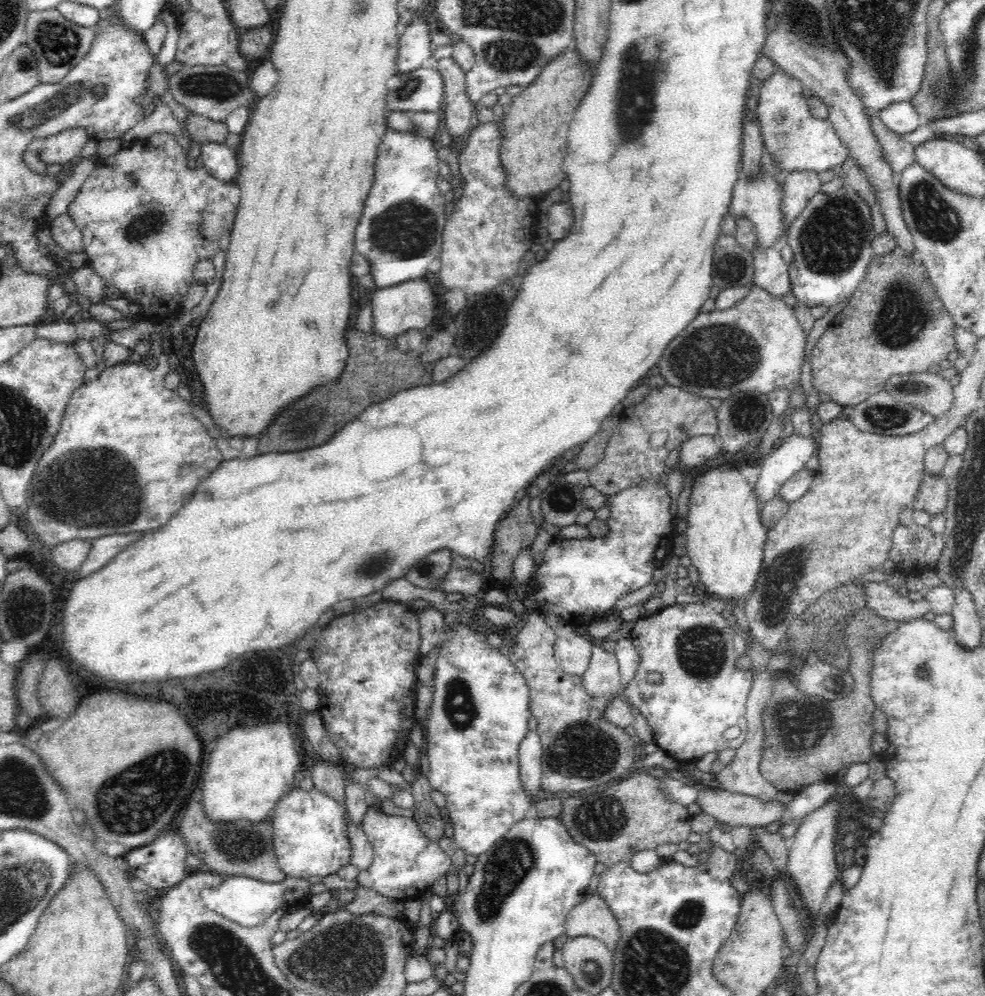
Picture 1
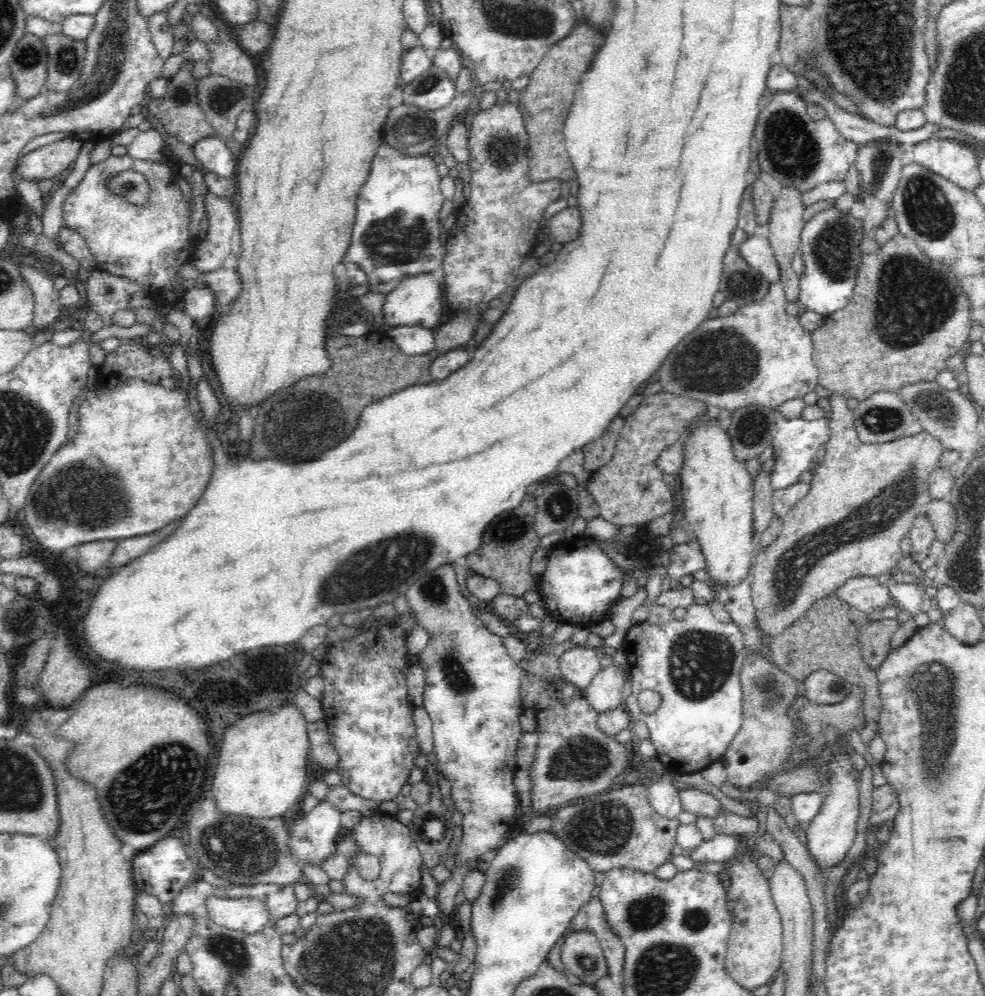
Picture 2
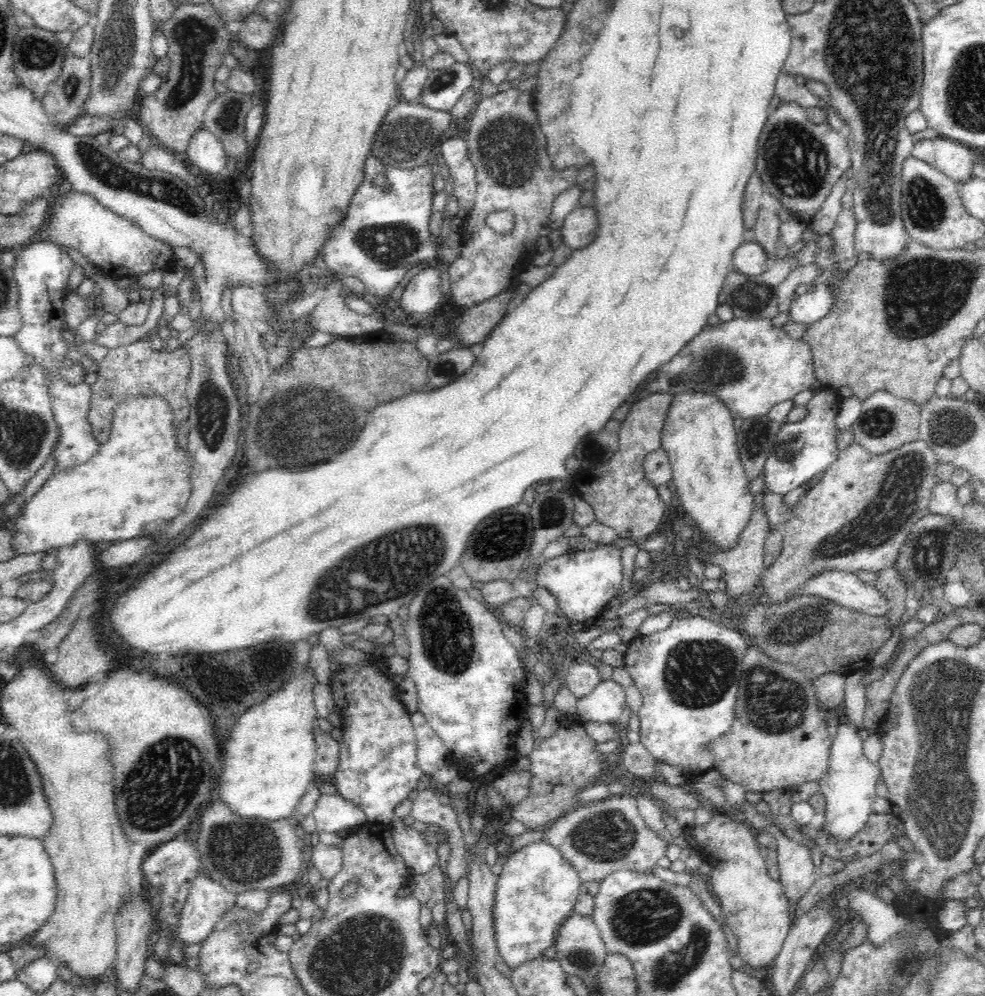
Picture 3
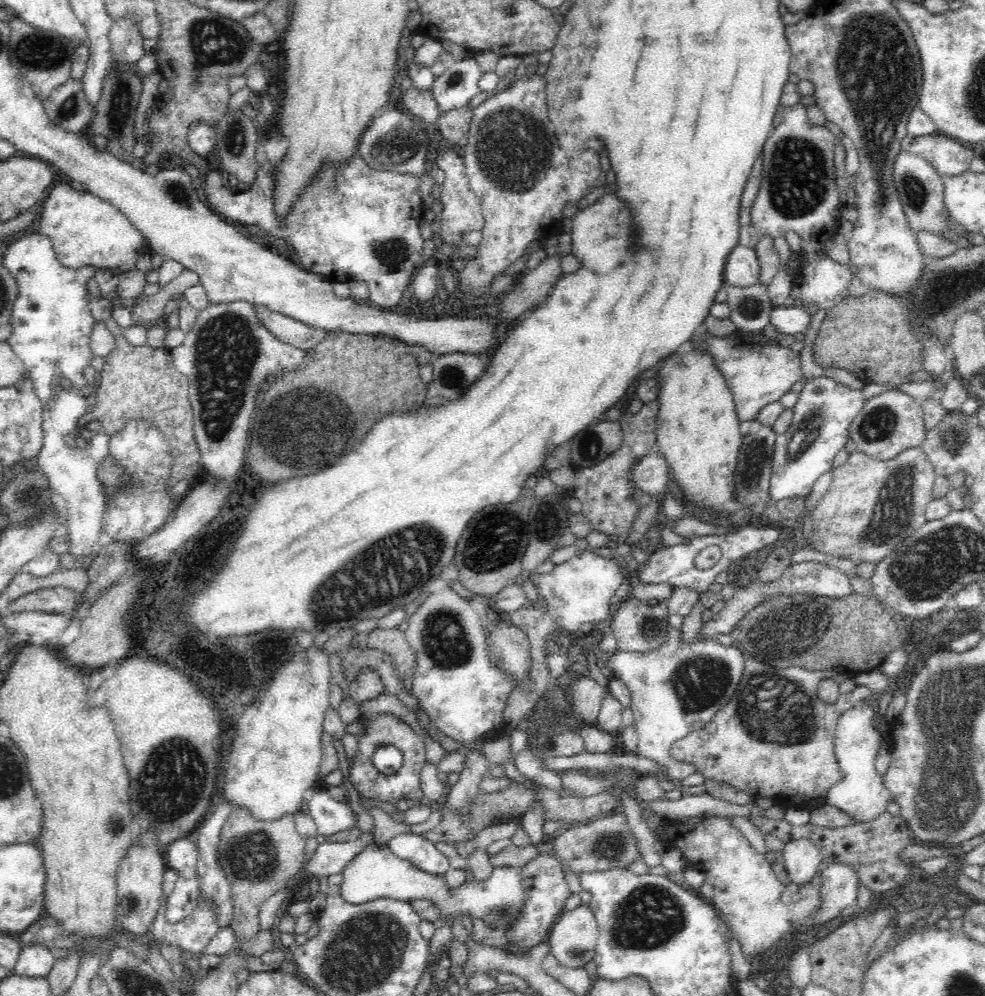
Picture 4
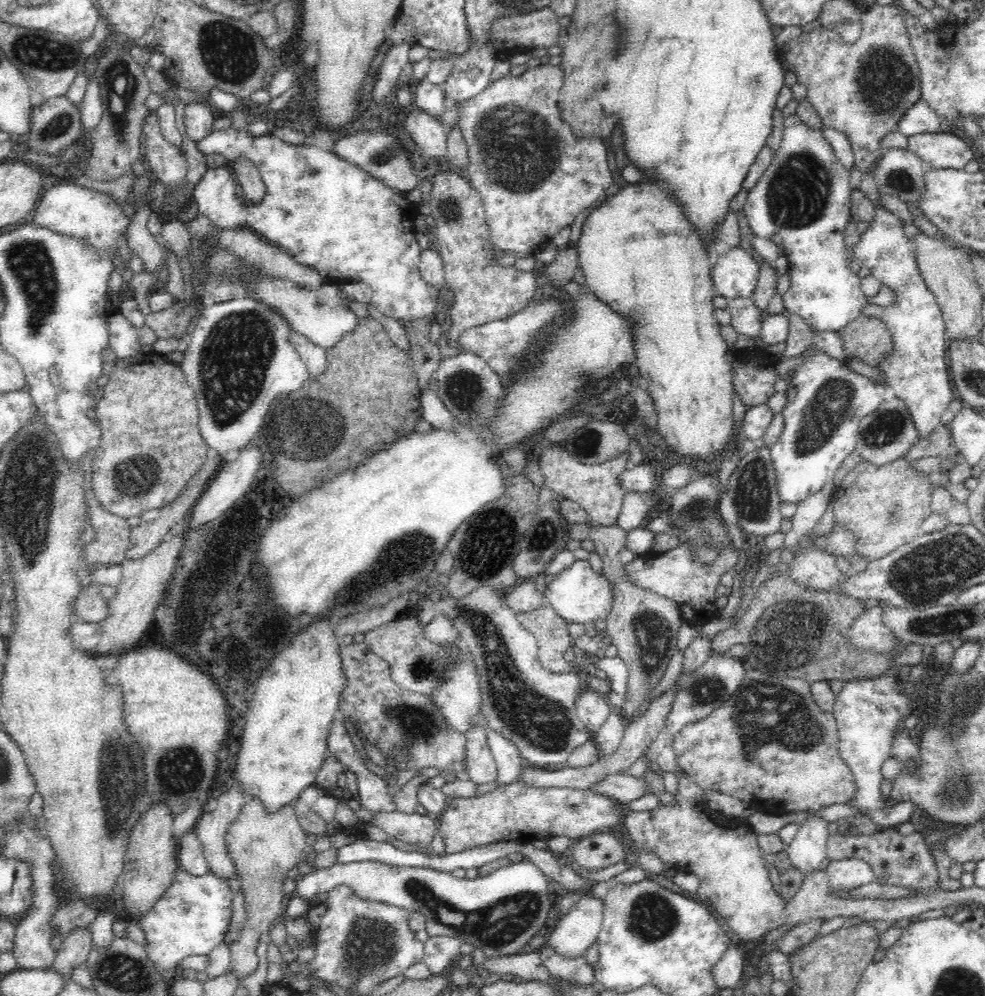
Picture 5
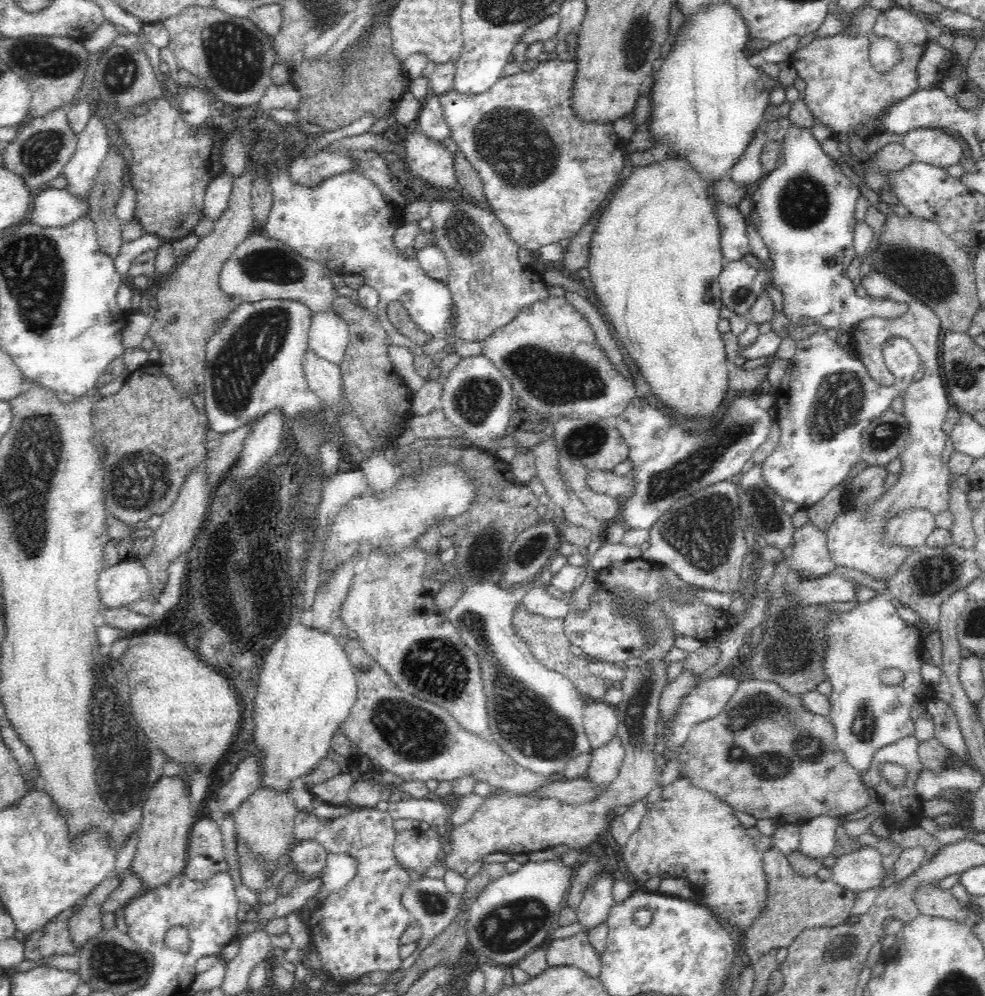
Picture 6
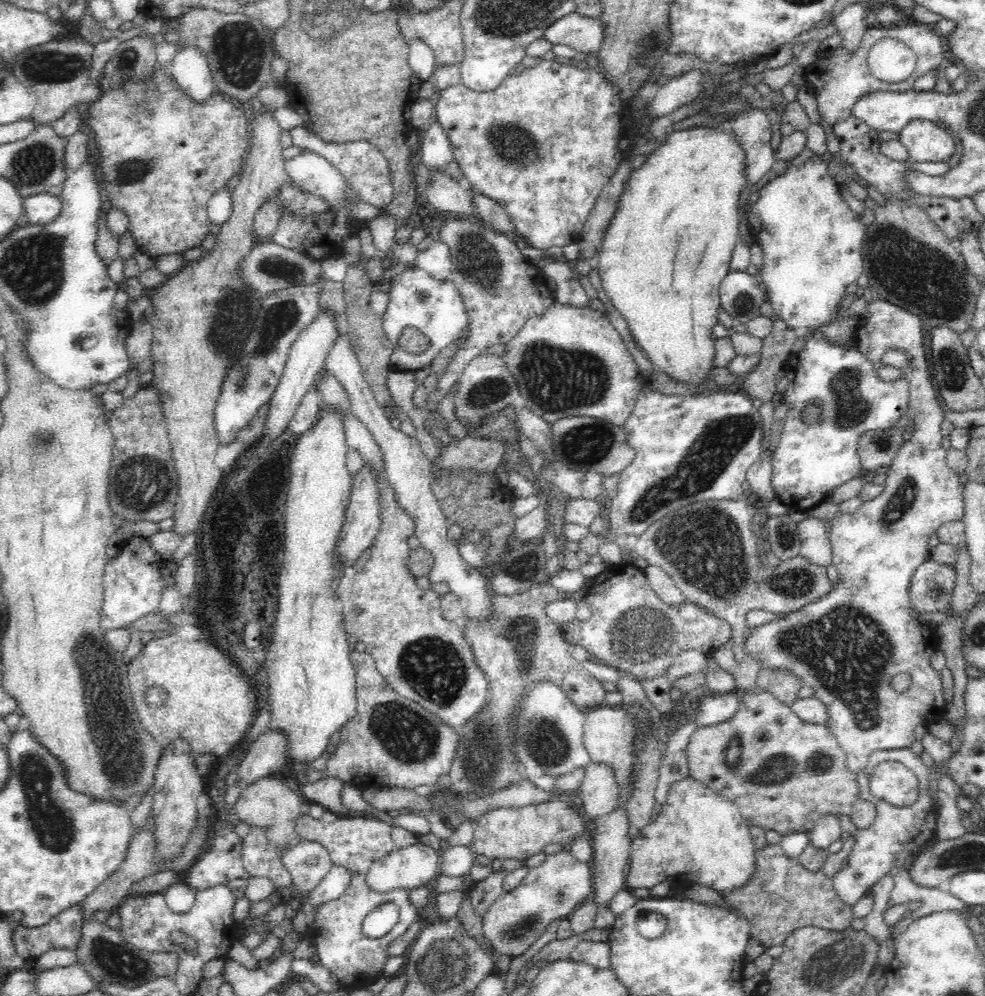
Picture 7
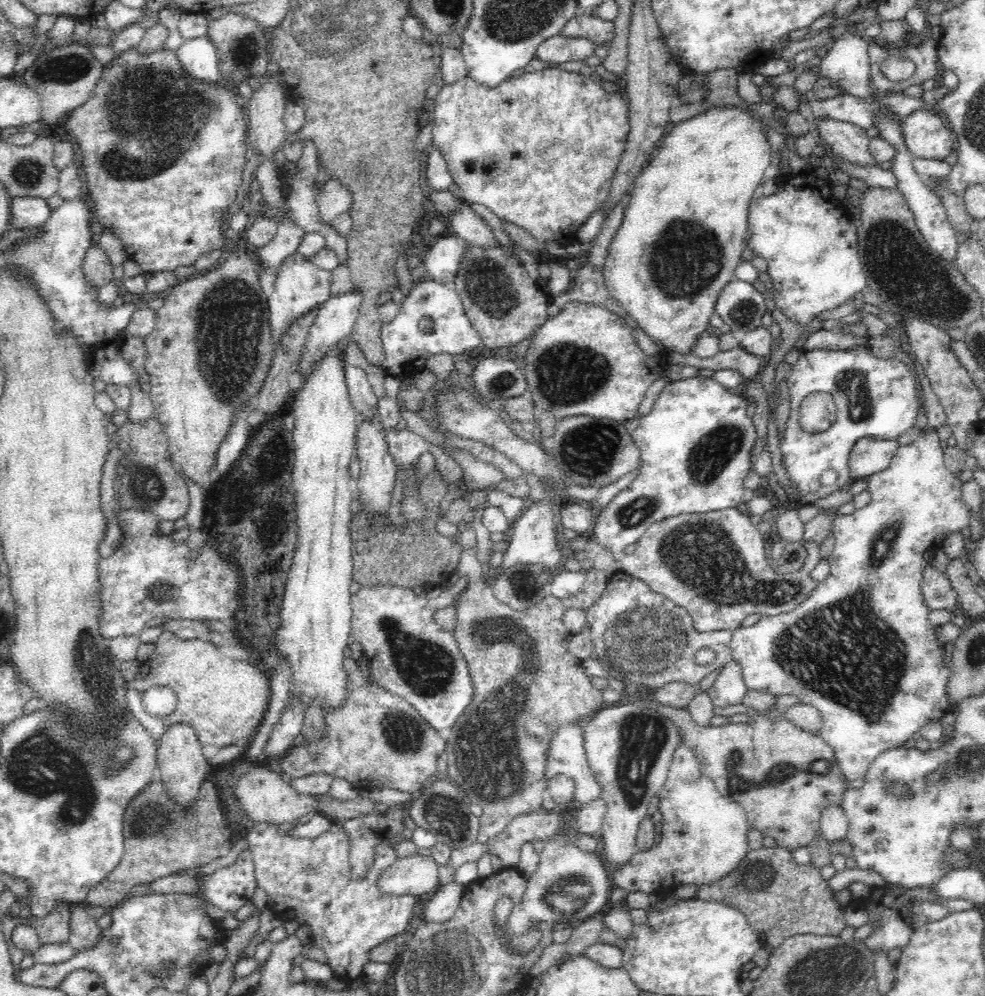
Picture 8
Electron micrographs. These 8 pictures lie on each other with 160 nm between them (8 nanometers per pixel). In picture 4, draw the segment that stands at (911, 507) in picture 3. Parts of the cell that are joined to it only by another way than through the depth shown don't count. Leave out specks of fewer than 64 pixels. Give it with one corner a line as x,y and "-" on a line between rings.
910,447
900,451
890,459
872,459
869,455
856,451
849,454
846,462
832,470
833,480
830,489
812,510
812,544
810,548
824,554
838,554
840,558
854,560
854,563
872,562
878,564
896,550
914,530
928,520
925,512
932,501
936,474
930,459
921,447

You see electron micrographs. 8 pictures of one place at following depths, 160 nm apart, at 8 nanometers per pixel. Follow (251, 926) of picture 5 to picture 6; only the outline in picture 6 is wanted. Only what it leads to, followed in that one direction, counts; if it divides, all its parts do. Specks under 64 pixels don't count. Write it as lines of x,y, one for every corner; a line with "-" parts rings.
262,786
233,812
237,846
246,846
256,866
268,876
268,887
272,886
274,878
278,878
278,870
290,862
294,847
298,846
299,834
295,833
295,816
298,812
298,807
287,792
273,792

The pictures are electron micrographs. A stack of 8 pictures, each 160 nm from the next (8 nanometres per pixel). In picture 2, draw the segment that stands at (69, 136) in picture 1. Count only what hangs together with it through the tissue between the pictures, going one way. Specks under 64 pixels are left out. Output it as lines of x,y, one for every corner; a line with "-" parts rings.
67,137
46,144
17,159
16,174
21,180
53,179
75,162
83,141

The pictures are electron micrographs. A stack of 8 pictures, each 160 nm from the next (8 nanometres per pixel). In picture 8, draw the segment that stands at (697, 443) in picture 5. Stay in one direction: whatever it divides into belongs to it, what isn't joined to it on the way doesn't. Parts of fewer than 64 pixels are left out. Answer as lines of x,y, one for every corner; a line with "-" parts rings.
712,107
688,120
675,124
672,130
664,136
664,148
660,148
660,152
653,156
654,160
649,162
648,168
641,170
640,176
637,176
638,180
632,184
634,190
628,192
622,223
608,247
608,256
605,258
603,266
604,280
610,295
618,300
622,308
642,326
642,330
656,344
662,344
668,350
690,354
690,348
692,348
692,344
696,346
700,334
710,330
709,322
722,288
728,282
737,279
736,266
740,264
740,256
744,252
748,230
749,204
753,202
754,190
758,188
762,178
766,178
764,172
772,162
773,146
768,143
768,137
764,130
766,130
764,123
756,121
754,114
748,112
746,107

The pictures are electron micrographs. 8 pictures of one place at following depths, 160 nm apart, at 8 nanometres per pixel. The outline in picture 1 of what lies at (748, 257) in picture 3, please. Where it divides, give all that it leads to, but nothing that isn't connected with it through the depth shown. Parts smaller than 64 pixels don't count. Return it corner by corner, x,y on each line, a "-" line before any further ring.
758,243
751,250
755,270
754,282
764,287
771,296
784,300
791,292
791,280
789,277
789,265
780,255
780,246
759,250

